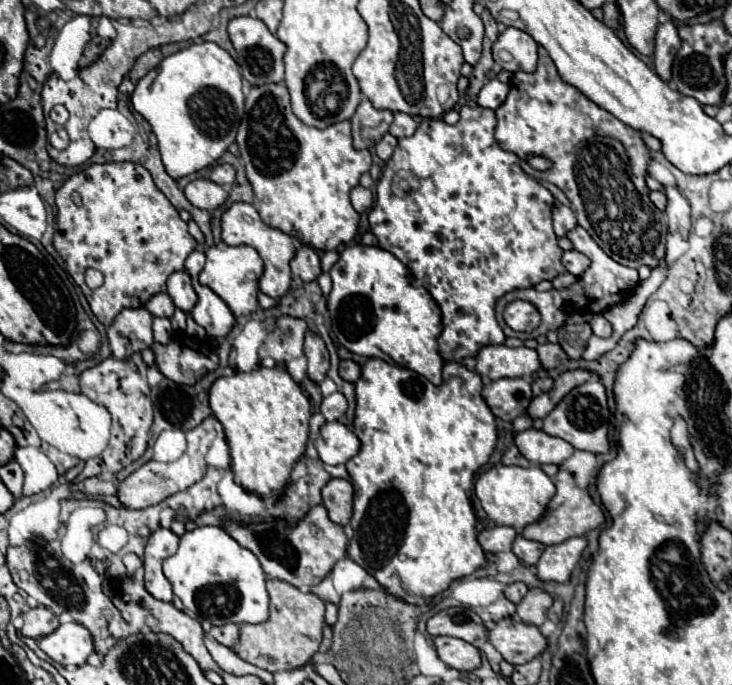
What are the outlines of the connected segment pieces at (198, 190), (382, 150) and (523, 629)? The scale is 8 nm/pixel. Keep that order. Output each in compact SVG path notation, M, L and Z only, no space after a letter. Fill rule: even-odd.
M194 180L186 186L186 198L196 206L196 208L202 208L202 210L214 210L218 206L222 206L228 198L228 192L212 182L212 180Z
M384 134L384 136L374 144L374 152L378 154L378 158L388 160L388 158L392 156L394 148L396 148L396 142L398 142L398 140L396 140L392 134Z
M510 616L496 622L496 626L488 630L488 640L504 656L504 660L514 666L530 662L548 646L548 640L536 626L528 626L522 620Z

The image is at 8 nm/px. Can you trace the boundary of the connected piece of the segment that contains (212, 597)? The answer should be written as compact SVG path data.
M202 526L180 536L178 552L164 560L164 576L170 580L174 596L182 600L184 610L188 610L188 614L200 622L206 620L212 626L260 624L268 618L268 592L266 592L264 570L258 558L218 526Z

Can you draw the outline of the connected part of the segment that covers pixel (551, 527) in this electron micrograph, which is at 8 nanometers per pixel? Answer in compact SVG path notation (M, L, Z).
M558 470L558 474L554 476L554 484L558 494L550 500L548 510L544 514L544 518L540 518L538 522L530 524L524 528L524 536L530 540L538 540L544 546L552 546L552 544L560 544L572 536L582 536L588 530L594 530L598 526L602 526L606 522L604 512L600 510L600 506L596 506L596 502L592 500L592 496L588 494L588 490L582 490L576 486L574 476L568 470Z

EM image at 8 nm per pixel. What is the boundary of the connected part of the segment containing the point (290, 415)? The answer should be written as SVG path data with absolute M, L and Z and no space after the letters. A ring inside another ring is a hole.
M256 368L250 374L236 372L232 378L222 376L212 384L210 408L224 426L236 484L260 498L280 496L294 464L306 452L312 410L302 388L284 368Z

